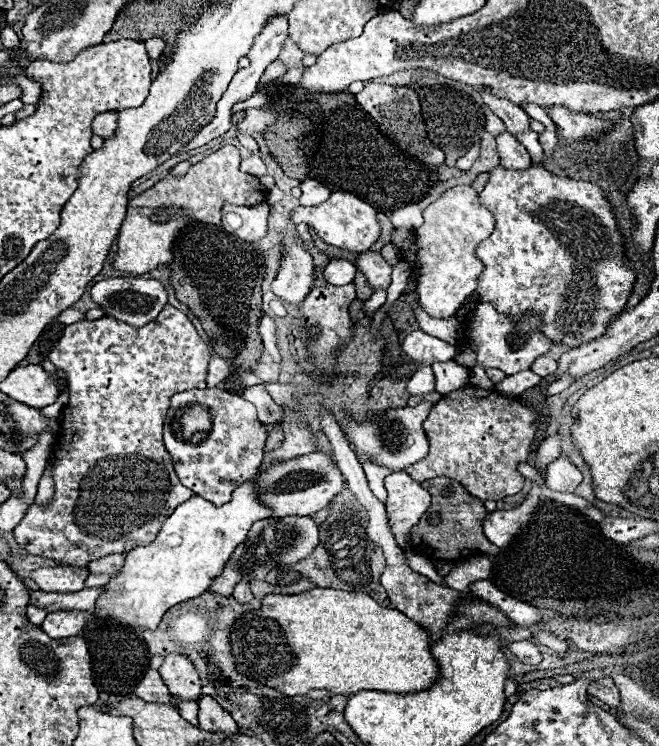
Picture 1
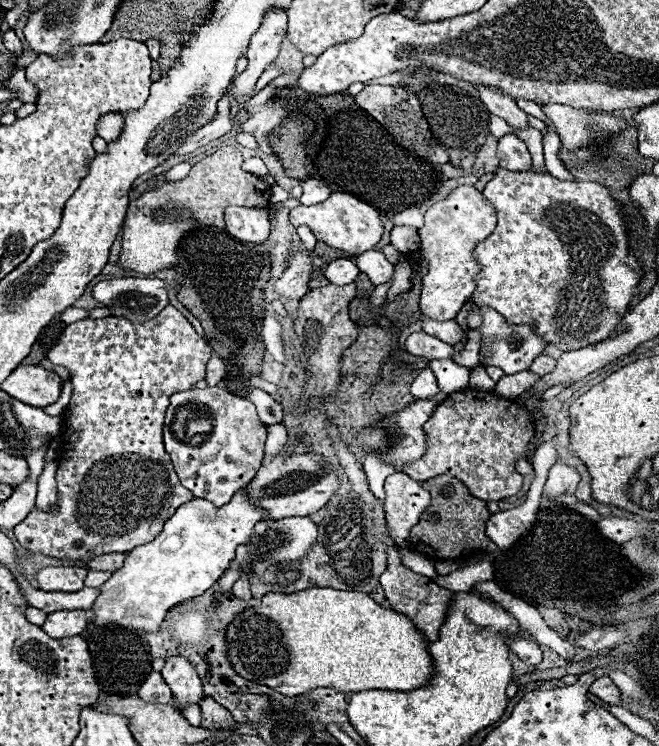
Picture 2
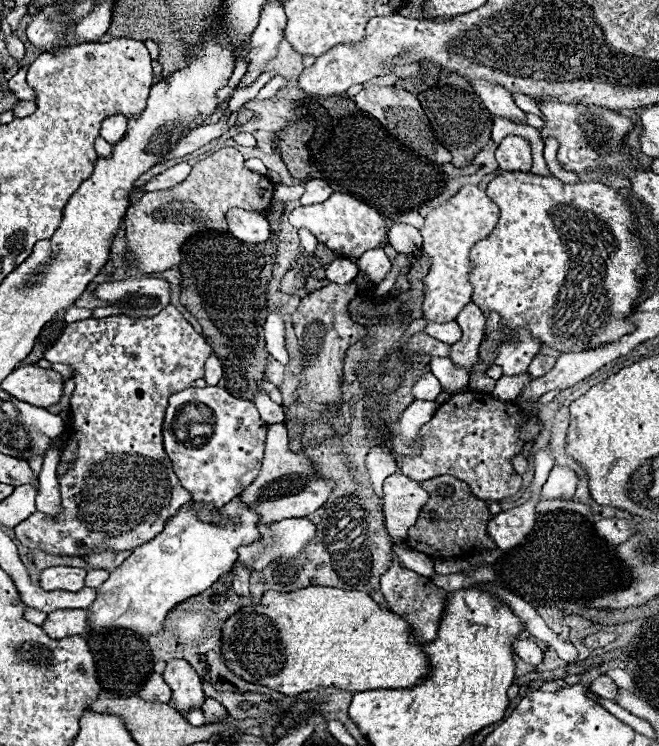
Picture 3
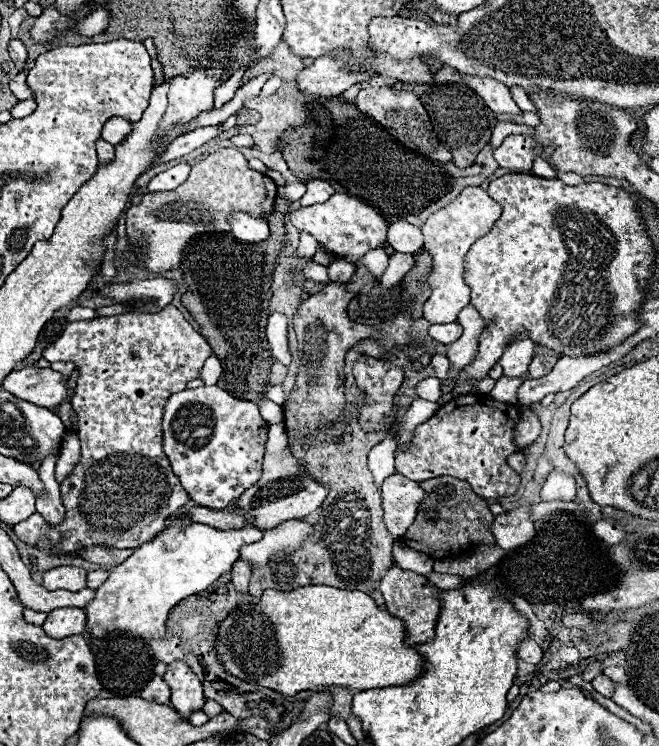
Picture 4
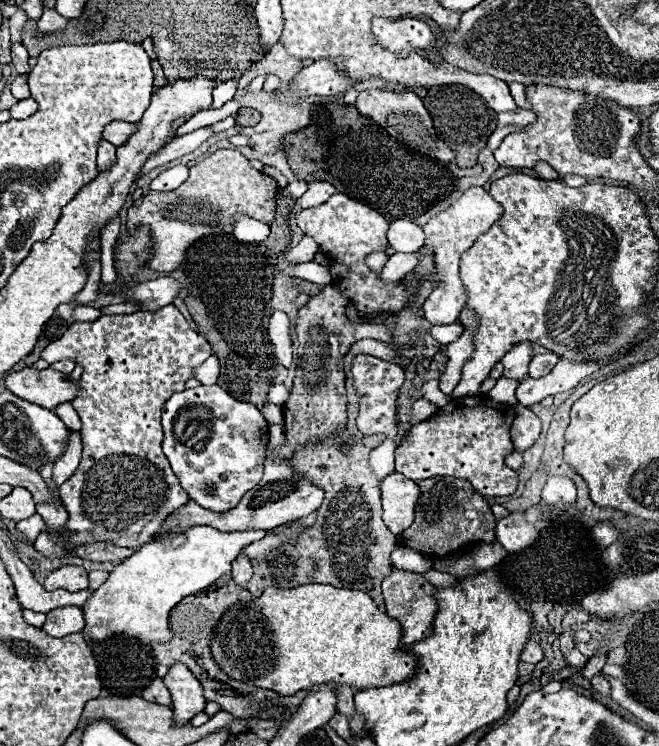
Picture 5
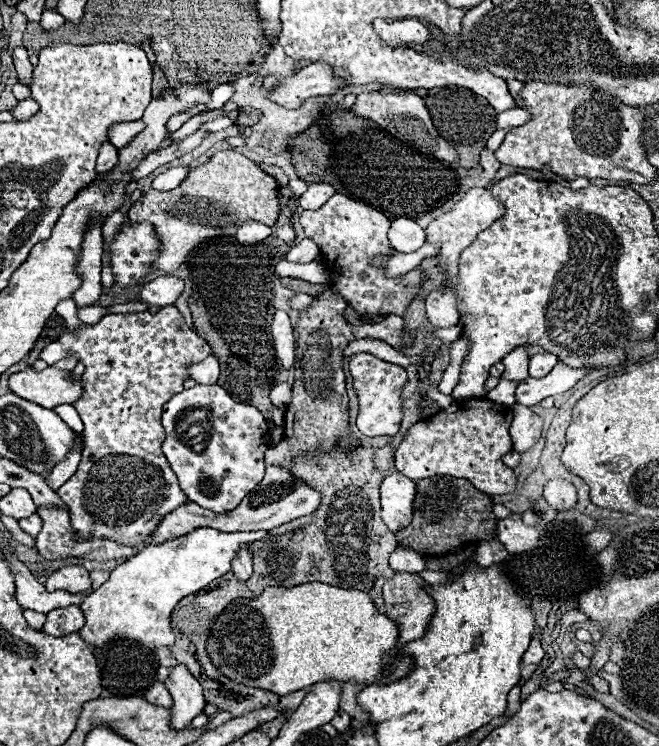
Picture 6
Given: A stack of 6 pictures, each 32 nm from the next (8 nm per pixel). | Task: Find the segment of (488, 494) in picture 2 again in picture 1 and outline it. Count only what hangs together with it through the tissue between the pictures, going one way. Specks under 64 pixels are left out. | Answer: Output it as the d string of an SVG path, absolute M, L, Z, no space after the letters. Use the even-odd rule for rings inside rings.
M466 384L444 394L424 420L424 430L430 442L430 454L404 468L414 480L424 482L436 476L458 480L472 496L484 500L502 500L518 494L524 486L524 476L518 472L520 462L530 462L532 444L540 432L542 416L532 404L512 396L502 396L494 388L478 388Z

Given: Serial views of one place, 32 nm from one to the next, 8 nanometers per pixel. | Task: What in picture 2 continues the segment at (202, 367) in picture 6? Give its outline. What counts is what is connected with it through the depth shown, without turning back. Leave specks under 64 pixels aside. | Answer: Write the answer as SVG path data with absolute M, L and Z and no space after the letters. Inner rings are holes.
M212 356L208 360L208 368L206 368L206 382L208 382L208 386L216 386L226 376L226 372L228 370L226 370L224 360L218 358L218 356Z

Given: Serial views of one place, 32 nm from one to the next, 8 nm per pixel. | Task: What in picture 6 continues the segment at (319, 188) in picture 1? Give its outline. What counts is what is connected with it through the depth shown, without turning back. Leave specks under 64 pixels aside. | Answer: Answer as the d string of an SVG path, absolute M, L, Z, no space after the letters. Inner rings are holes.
M326 182L310 184L308 190L300 196L300 206L302 206L304 210L316 210L316 208L320 208L322 204L326 204L332 194L336 194L336 190L332 188L332 184L326 184Z

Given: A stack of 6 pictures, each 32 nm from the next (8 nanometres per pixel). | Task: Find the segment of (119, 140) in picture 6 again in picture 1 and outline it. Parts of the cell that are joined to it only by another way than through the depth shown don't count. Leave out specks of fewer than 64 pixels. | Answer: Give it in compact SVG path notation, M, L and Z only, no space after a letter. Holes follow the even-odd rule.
M102 112L92 120L92 132L96 136L108 138L114 134L114 130L116 130L116 114L114 112L106 112L106 114Z

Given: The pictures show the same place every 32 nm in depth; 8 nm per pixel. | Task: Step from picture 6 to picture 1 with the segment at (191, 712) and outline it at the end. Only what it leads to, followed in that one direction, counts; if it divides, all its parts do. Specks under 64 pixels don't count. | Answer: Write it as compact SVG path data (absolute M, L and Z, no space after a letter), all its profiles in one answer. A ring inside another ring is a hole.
M168 654L158 670L162 674L164 684L168 684L168 690L172 696L178 696L180 700L198 700L200 690L200 674L196 672L194 664L188 660L188 656L182 654Z

